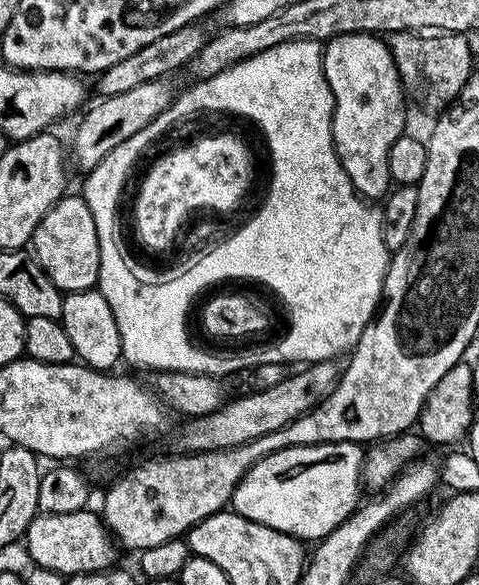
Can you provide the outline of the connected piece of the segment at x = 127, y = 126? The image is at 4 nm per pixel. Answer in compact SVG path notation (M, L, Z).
M167 78L149 80L137 88L121 92L121 96L100 97L99 103L84 116L75 130L75 139L69 142L69 154L83 172L90 172L99 166L117 148L117 144L125 144L129 136L137 136L145 124L157 120L165 108L169 108L177 97L177 89Z

